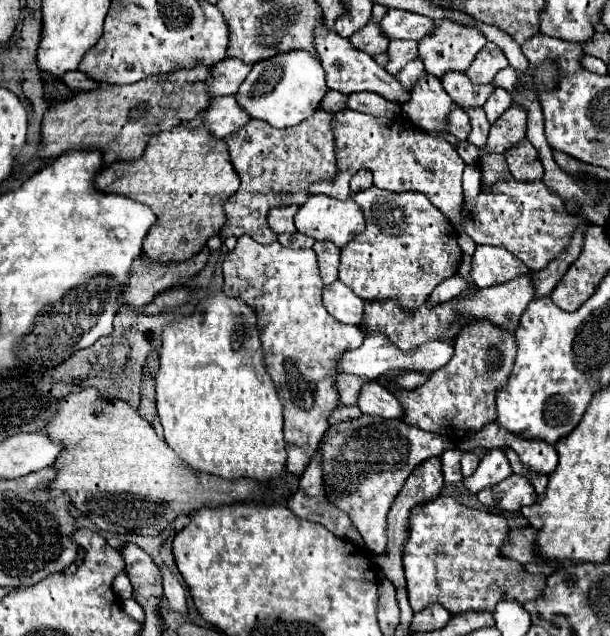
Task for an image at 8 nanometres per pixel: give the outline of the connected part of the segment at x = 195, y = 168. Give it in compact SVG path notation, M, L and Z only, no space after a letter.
M186 126L172 128L168 132L154 134L144 150L144 154L138 160L132 162L114 162L102 168L96 174L96 188L102 192L112 194L124 194L136 202L142 202L154 210L158 216L156 226L152 226L150 234L144 240L142 254L152 262L182 262L190 256L198 254L202 246L206 246L206 240L224 226L226 214L224 214L224 202L238 190L240 180L232 166L226 142L220 138L214 138L214 134L208 132L208 128L198 126L194 130Z

